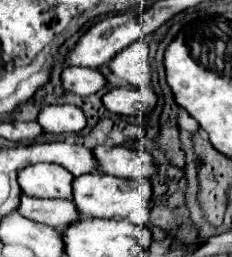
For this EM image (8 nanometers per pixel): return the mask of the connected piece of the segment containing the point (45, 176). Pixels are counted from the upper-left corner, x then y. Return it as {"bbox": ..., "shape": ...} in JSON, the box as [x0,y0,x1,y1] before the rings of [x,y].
{"bbox":[18,163,72,199],"shape":[[[36,163],[32,167],[24,167],[18,175],[18,183],[24,193],[32,197],[60,197],[70,199],[72,195],[72,173],[60,165]]]}

